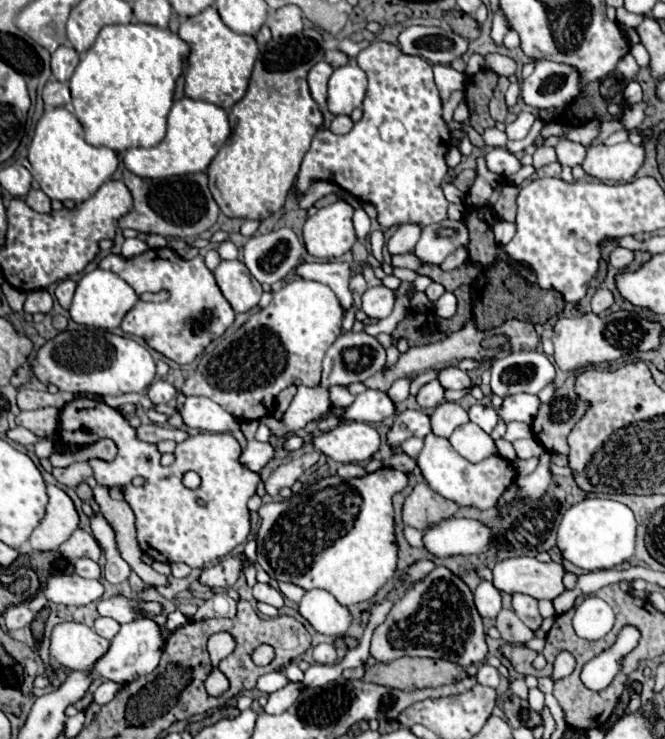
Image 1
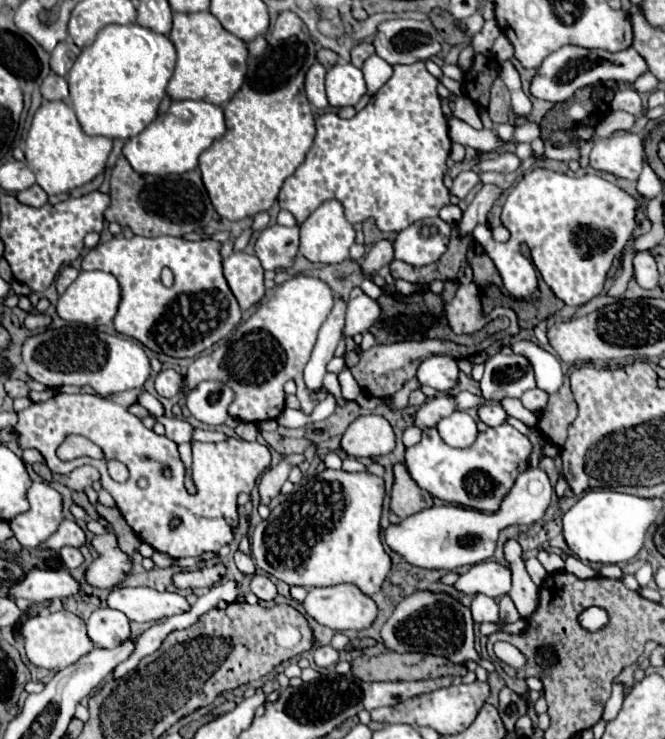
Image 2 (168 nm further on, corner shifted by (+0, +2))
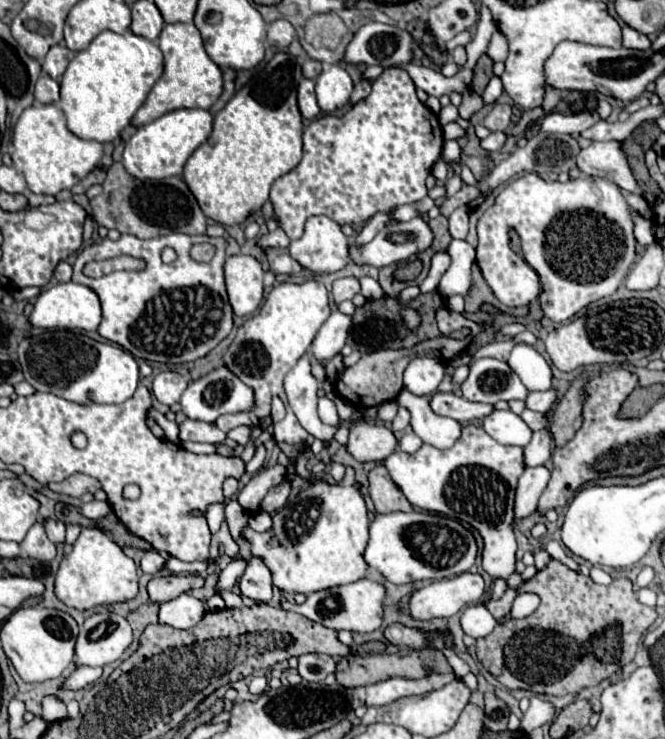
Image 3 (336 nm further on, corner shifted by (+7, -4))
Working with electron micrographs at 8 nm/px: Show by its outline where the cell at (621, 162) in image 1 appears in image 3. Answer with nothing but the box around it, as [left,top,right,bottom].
[577,141,639,193]

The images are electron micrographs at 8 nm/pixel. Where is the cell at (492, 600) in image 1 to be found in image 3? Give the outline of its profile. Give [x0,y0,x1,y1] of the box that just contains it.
[461,603,495,639]

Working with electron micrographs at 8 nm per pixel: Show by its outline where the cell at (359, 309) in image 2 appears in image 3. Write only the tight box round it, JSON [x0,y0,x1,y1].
[309,311,351,361]

